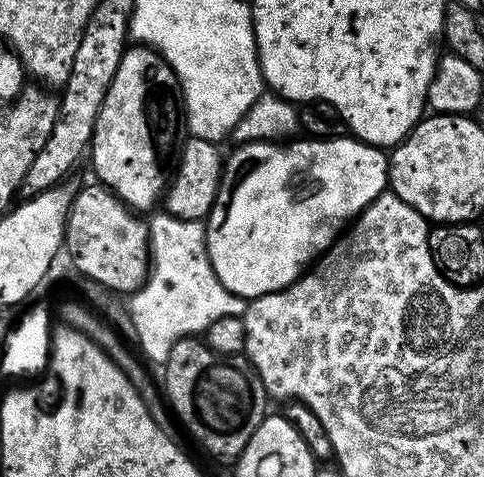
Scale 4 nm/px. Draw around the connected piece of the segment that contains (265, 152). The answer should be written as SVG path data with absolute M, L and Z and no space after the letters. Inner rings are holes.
M339 134L334 138L302 139L296 139L294 142L249 141L232 147L231 156L229 152L229 155L223 161L223 177L219 183L219 193L205 221L207 253L209 254L209 262L213 266L213 274L217 274L221 286L225 286L225 290L229 290L235 296L242 296L248 302L270 292L279 292L283 288L288 288L289 285L294 284L304 272L308 271L312 261L335 243L340 233L348 227L349 222L354 221L360 212L367 209L369 202L376 200L389 184L387 178L389 156L384 149L374 148L372 144L365 144L362 140L356 140L347 134L344 134L344 136Z

